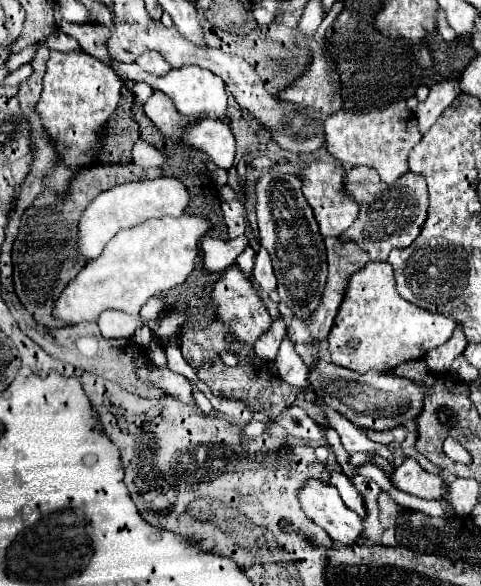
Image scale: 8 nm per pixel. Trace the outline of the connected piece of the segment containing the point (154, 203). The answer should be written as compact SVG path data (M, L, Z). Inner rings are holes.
M159 177L159 179L147 179L147 181L137 181L137 183L123 183L115 185L101 195L97 195L89 207L81 215L81 225L79 225L79 251L87 259L99 257L107 241L111 241L121 229L129 229L135 225L141 225L143 221L151 217L181 217L189 205L189 191L187 187L175 179L175 177Z

